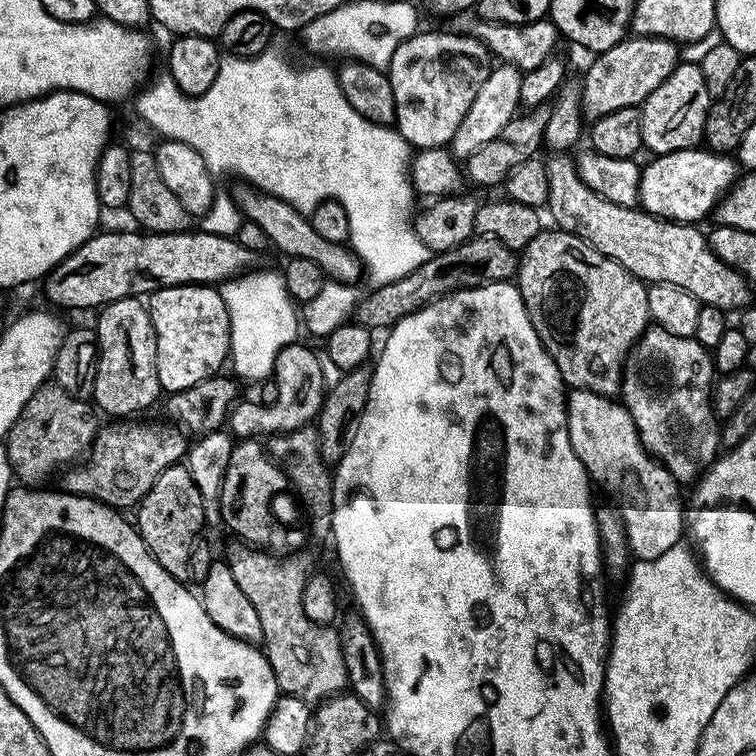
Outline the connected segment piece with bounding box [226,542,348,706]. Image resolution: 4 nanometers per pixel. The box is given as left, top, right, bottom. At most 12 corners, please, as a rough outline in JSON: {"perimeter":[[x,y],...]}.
{"perimeter":[[236,542],[226,562],[283,695],[348,688],[339,631],[310,622],[304,552]]}

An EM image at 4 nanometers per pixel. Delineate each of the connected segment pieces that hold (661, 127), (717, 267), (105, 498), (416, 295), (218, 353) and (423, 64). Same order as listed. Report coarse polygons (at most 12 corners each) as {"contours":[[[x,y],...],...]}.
{"contours":[[[677,64],[639,105],[643,147],[697,147],[713,99]],[[547,157],[548,203],[580,236],[649,285],[673,284],[725,314],[753,285],[696,224],[618,206]],[[112,422],[63,491],[117,510],[190,444],[171,423]],[[473,238],[375,287],[355,323],[391,329],[463,288],[515,277],[517,253]],[[215,287],[147,297],[158,382],[185,392],[229,359],[231,322]],[[420,30],[386,69],[394,127],[451,145],[490,71],[471,34]]]}

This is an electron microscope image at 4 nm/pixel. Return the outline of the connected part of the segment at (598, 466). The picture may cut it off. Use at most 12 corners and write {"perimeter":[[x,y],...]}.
{"perimeter":[[566,396],[570,446],[636,560],[681,543],[681,485],[623,403]]}

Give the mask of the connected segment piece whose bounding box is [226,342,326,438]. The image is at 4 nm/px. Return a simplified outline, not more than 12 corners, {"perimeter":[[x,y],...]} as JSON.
{"perimeter":[[302,342],[277,356],[278,402],[237,403],[236,438],[311,425],[324,405],[325,365]]}

